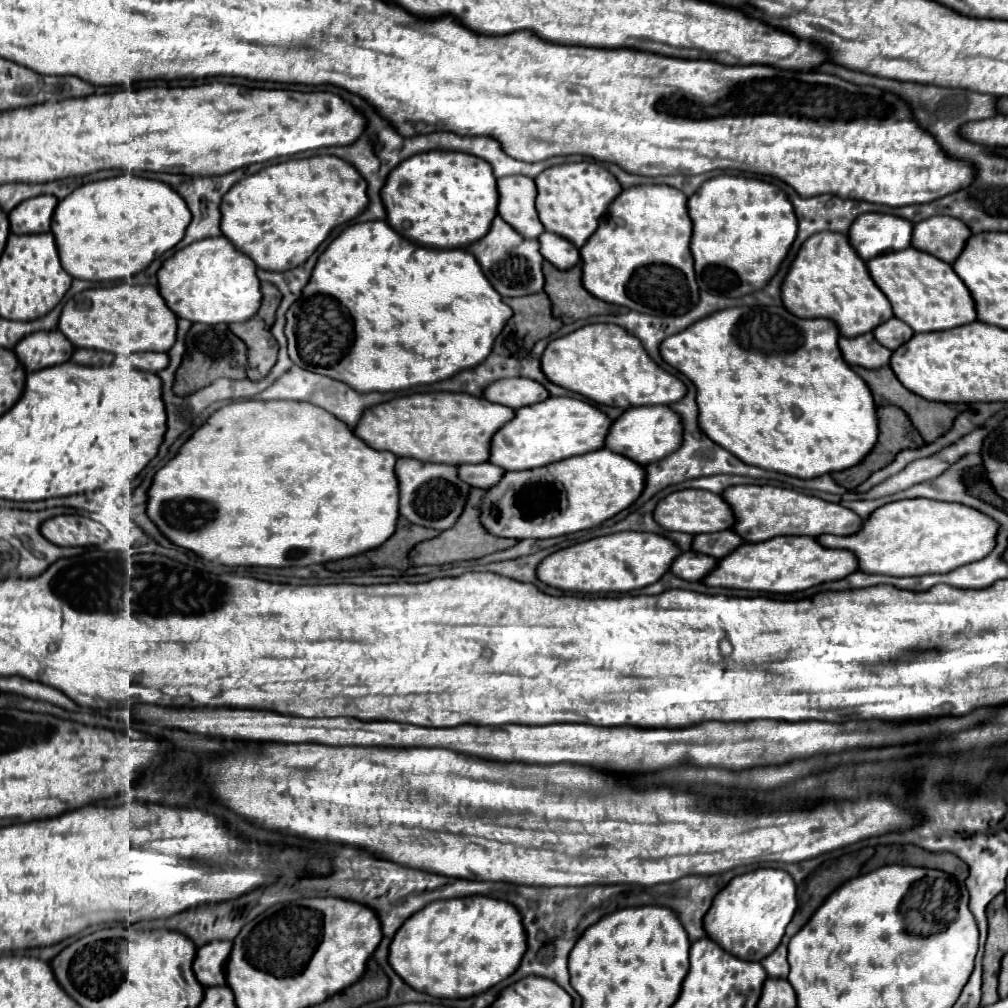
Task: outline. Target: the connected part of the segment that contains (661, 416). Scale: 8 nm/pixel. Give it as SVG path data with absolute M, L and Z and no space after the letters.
M669 406L629 408L611 424L605 446L615 454L635 460L641 466L651 464L653 460L661 460L661 456L667 456L681 446L681 418Z

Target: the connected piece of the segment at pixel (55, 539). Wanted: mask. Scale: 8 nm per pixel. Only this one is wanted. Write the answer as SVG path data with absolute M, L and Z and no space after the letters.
M71 514L71 516L55 516L41 524L41 534L55 546L97 546L107 540L107 532L103 526L89 518Z

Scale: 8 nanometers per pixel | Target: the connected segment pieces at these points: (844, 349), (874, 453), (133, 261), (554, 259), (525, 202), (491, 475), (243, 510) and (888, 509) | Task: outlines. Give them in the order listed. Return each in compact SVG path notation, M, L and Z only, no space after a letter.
M861 334L855 338L839 338L839 348L847 364L863 366L863 368L881 368L889 364L891 350L881 346L875 336Z
M881 406L881 408L877 410L877 418L879 418L879 440L877 440L877 444L873 446L873 450L871 450L857 466L853 466L853 468L849 468L849 470L841 470L841 472L831 474L831 478L833 478L839 486L843 486L843 488L847 488L847 490L857 488L857 486L859 486L861 482L865 482L873 472L881 470L881 468L887 466L889 462L893 462L895 454L901 452L903 448L917 448L917 446L923 444L923 438L919 436L919 432L915 432L915 428L911 428L911 422L909 422L907 414L905 414L901 408L897 408L897 406Z
M124 173L73 190L57 204L51 232L59 254L63 248L65 272L79 280L109 282L143 272L155 258L181 242L189 220L185 200L169 184Z
M543 232L539 236L539 244L541 244L541 256L549 260L553 266L557 266L559 270L569 270L579 262L577 246L569 244L569 240L557 234Z
M505 176L497 180L499 214L521 236L537 238L545 228L535 210L535 182L527 176Z
M481 462L481 464L463 464L459 466L459 478L465 484L471 484L475 488L491 488L493 484L497 484L497 478L501 478L505 474L503 468L497 468L491 462Z
M245 400L233 402L217 412L213 412L201 428L193 432L193 436L181 446L177 456L169 460L153 478L151 488L147 490L147 516L151 522L167 536L173 544L195 552L197 556L223 564L223 566L311 566L323 564L331 560L341 560L347 556L355 556L367 552L371 548L381 546L393 532L399 518L399 484L393 472L397 456L391 452L379 452L359 440L353 430L335 416L329 416L323 408L317 408L309 402L259 402L259 400Z
M929 498L897 500L877 508L861 530L851 536L819 536L817 542L825 548L849 550L859 560L859 570L867 574L887 576L923 576L945 574L967 562L981 560L993 550L997 522L979 510L955 502L935 502Z

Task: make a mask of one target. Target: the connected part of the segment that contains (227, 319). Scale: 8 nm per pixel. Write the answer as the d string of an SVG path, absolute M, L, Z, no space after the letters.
M205 238L177 250L163 262L157 272L159 292L167 306L189 322L201 324L231 324L249 320L261 306L261 290L255 262L235 250L225 238Z

